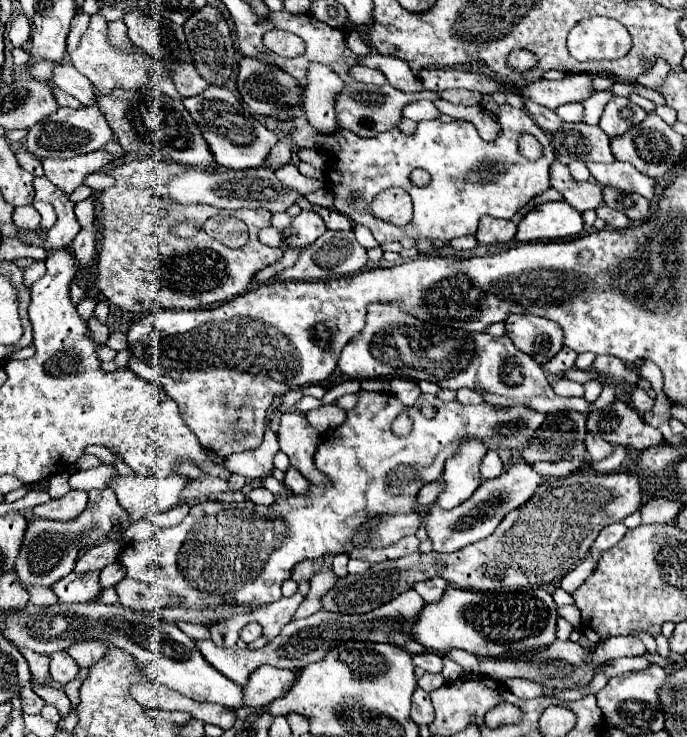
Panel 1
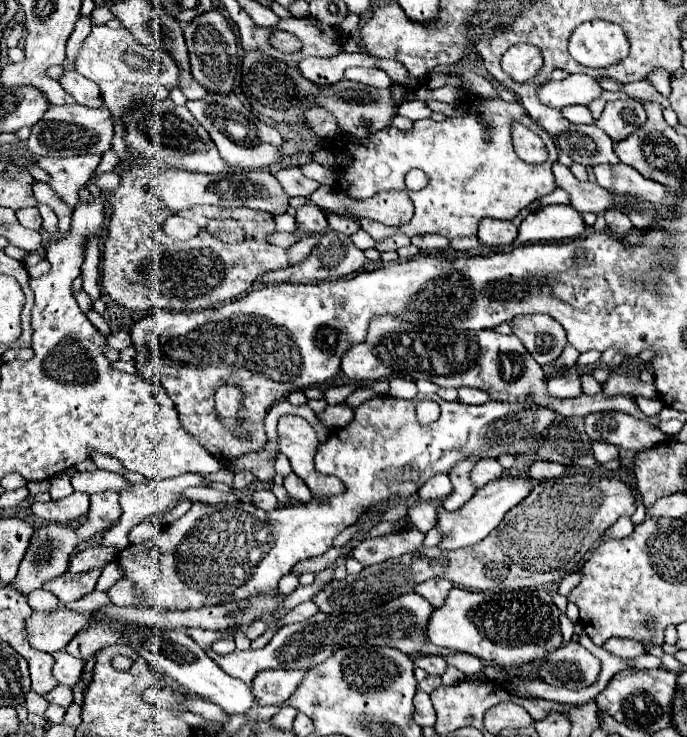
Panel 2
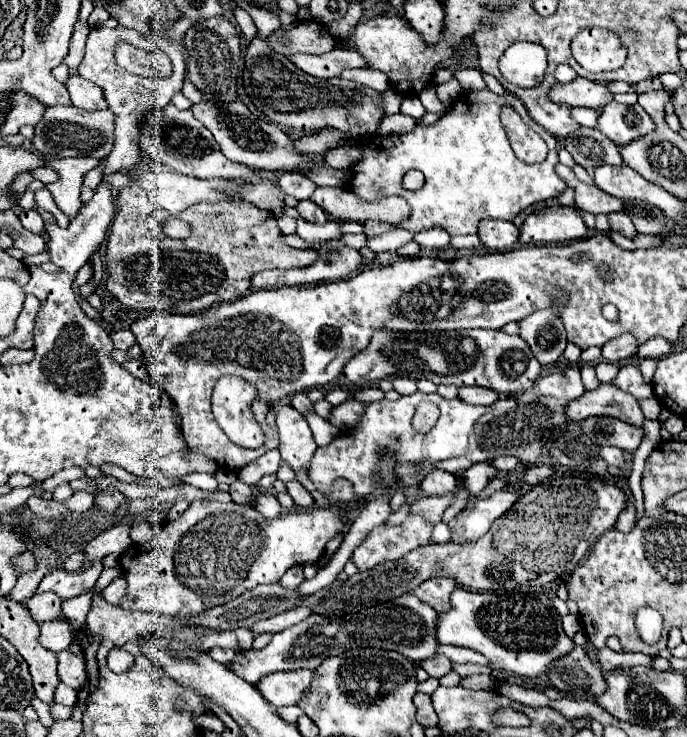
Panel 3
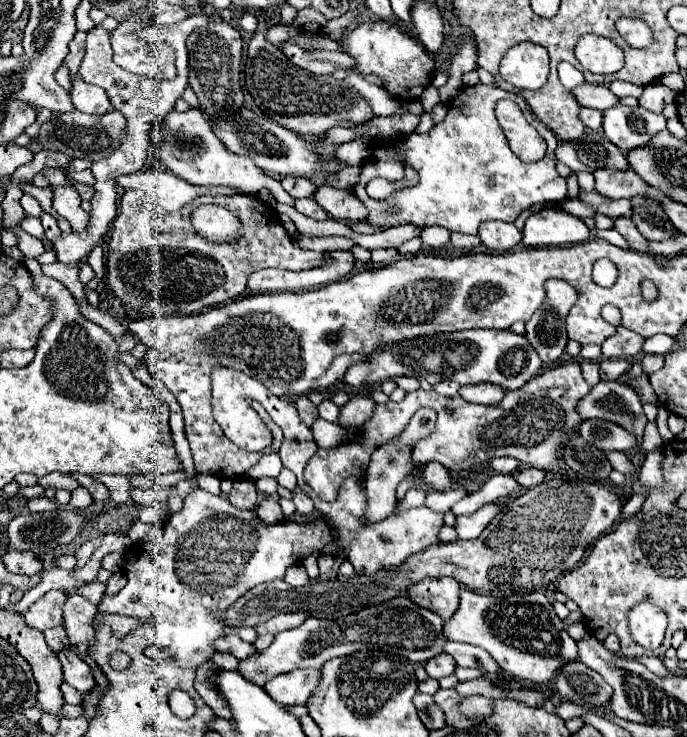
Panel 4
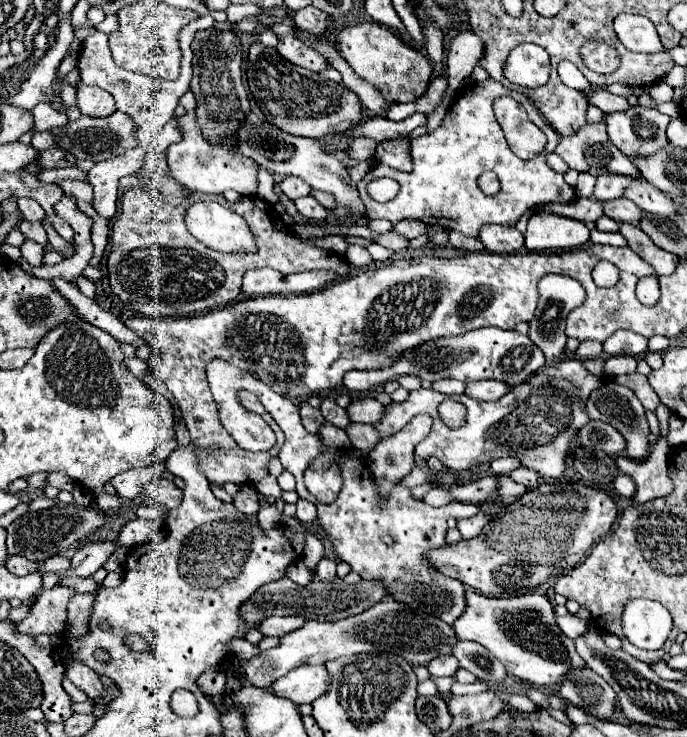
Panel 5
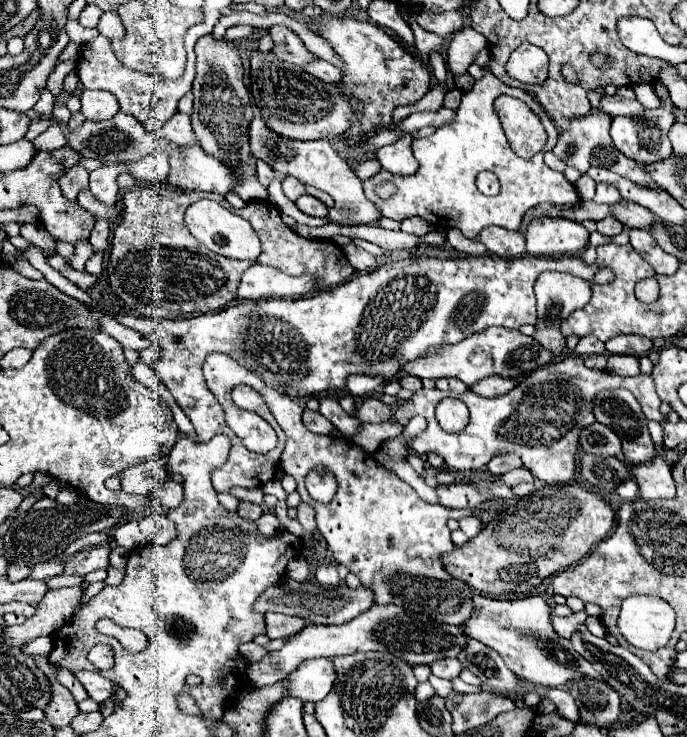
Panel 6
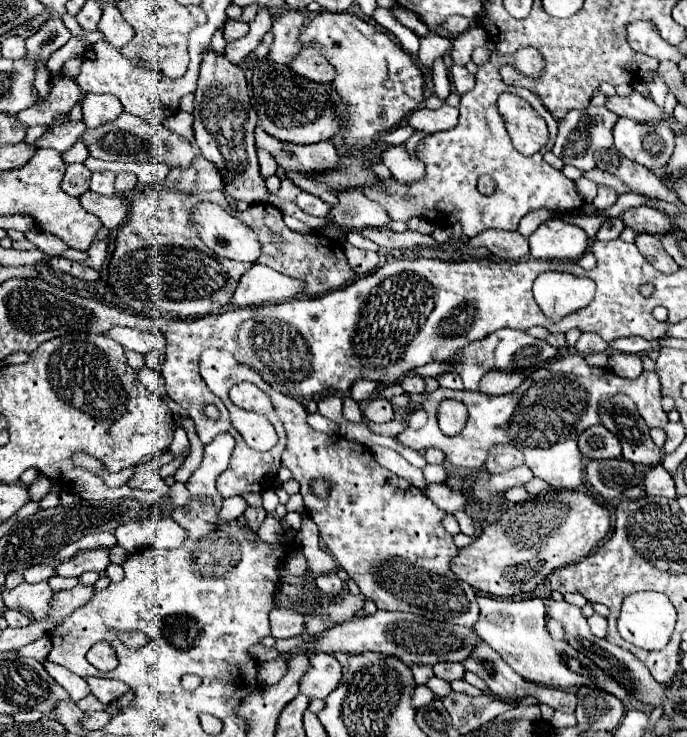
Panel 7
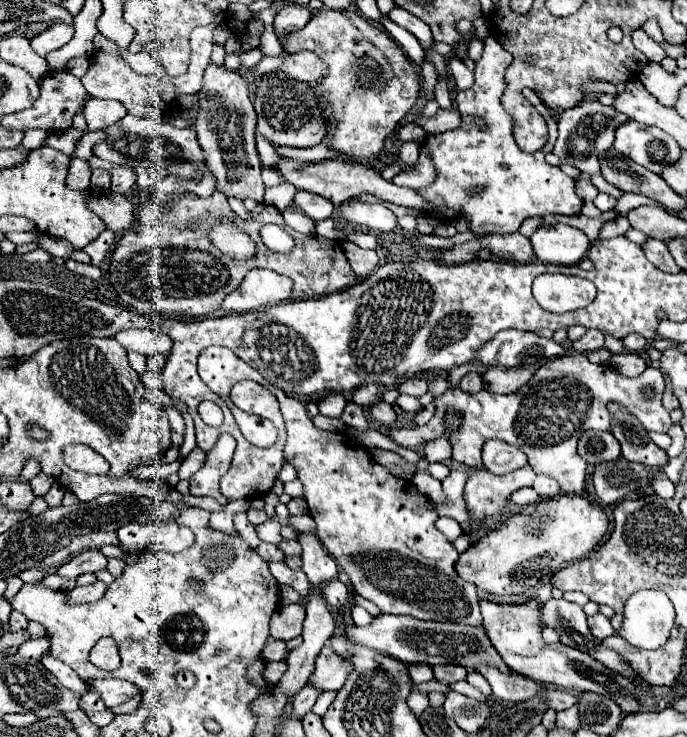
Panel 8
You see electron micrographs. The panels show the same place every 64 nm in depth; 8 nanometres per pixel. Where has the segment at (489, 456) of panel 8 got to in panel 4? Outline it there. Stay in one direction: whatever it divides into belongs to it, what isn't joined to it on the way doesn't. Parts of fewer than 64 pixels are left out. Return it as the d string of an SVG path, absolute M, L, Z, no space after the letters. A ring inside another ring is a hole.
M496 458L490 464L492 464L492 468L496 472L502 472L502 474L510 474L510 472L514 472L520 466L520 462L516 458Z

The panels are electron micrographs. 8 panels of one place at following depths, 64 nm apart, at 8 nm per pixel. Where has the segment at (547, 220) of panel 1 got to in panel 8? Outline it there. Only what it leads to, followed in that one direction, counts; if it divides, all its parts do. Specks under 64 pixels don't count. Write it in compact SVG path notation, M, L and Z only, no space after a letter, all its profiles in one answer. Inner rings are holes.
M568 224L540 226L530 236L530 242L534 256L548 264L578 264L590 248L586 234Z

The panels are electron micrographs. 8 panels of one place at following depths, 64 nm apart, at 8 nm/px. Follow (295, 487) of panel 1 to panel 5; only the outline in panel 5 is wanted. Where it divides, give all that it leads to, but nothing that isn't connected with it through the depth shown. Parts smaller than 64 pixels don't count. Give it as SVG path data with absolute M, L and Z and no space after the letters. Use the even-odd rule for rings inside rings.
M298 498L296 502L296 518L300 522L314 522L316 520L316 506L304 498Z

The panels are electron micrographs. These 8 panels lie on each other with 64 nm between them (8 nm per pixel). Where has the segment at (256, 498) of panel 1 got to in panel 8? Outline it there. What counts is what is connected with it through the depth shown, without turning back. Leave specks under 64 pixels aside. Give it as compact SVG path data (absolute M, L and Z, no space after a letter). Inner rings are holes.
M268 518L264 524L256 526L256 532L258 532L258 538L262 542L270 542L270 544L280 544L282 542L282 536L280 536L280 522L278 518Z

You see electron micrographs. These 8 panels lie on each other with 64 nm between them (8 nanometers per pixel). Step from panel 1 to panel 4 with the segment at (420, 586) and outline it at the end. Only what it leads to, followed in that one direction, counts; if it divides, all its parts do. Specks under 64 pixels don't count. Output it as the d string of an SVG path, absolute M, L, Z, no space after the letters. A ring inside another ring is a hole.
M424 578L420 584L414 584L414 588L408 590L408 596L448 620L452 612L456 612L460 594L460 584L452 578Z

